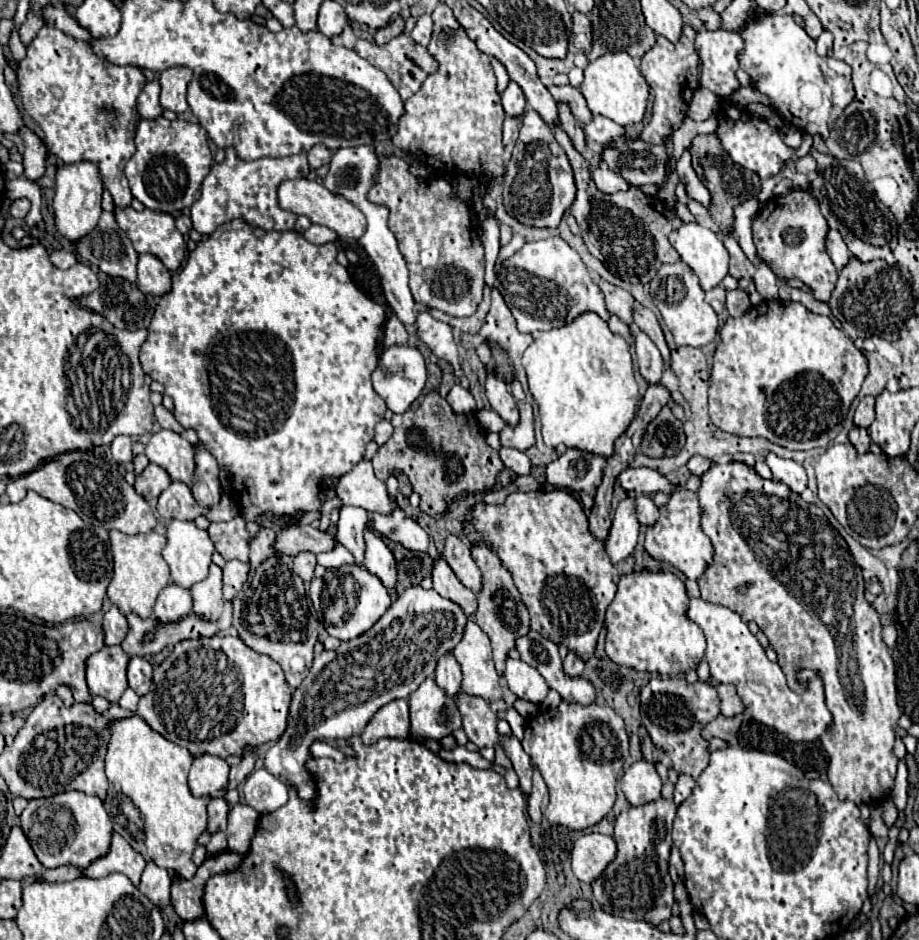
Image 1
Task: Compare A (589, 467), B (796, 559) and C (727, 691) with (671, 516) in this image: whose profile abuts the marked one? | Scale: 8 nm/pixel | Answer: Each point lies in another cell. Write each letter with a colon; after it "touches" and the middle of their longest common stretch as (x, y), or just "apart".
A: apart
B: touches (705, 534)
C: apart

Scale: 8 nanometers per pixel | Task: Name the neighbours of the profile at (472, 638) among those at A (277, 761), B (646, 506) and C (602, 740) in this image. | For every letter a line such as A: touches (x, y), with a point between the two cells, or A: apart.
A: touches (462, 635)
B: apart
C: apart

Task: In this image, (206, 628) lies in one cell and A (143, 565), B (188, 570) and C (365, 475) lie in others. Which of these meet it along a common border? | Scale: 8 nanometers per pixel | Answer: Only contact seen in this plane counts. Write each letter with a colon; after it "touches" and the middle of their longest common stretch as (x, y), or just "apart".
A: touches (139, 616)
B: apart
C: apart

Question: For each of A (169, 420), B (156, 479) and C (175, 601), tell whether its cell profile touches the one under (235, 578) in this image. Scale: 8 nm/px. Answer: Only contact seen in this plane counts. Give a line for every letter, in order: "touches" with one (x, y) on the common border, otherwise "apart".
A: apart
B: apart
C: apart

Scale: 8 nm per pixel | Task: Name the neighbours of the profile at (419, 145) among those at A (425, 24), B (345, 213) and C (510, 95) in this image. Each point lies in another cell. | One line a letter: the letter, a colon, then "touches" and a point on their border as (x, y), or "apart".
A: touches (432, 30)
B: apart
C: touches (502, 104)

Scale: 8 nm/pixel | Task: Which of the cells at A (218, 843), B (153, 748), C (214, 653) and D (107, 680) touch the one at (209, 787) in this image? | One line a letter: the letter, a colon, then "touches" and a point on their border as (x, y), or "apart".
A: apart
B: touches (189, 785)
C: touches (211, 754)
D: apart

